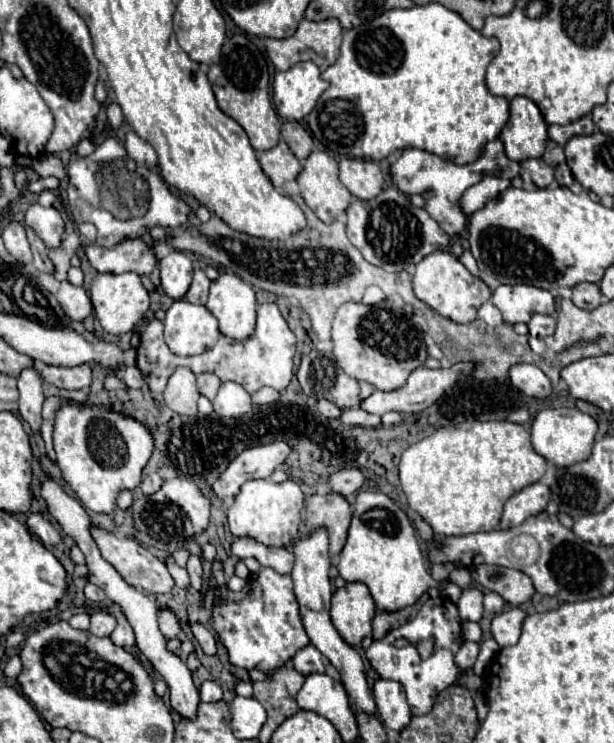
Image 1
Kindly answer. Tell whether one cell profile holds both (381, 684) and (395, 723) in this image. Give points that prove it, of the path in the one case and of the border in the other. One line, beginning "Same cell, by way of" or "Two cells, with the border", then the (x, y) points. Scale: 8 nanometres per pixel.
Same cell, by way of (391, 723)

